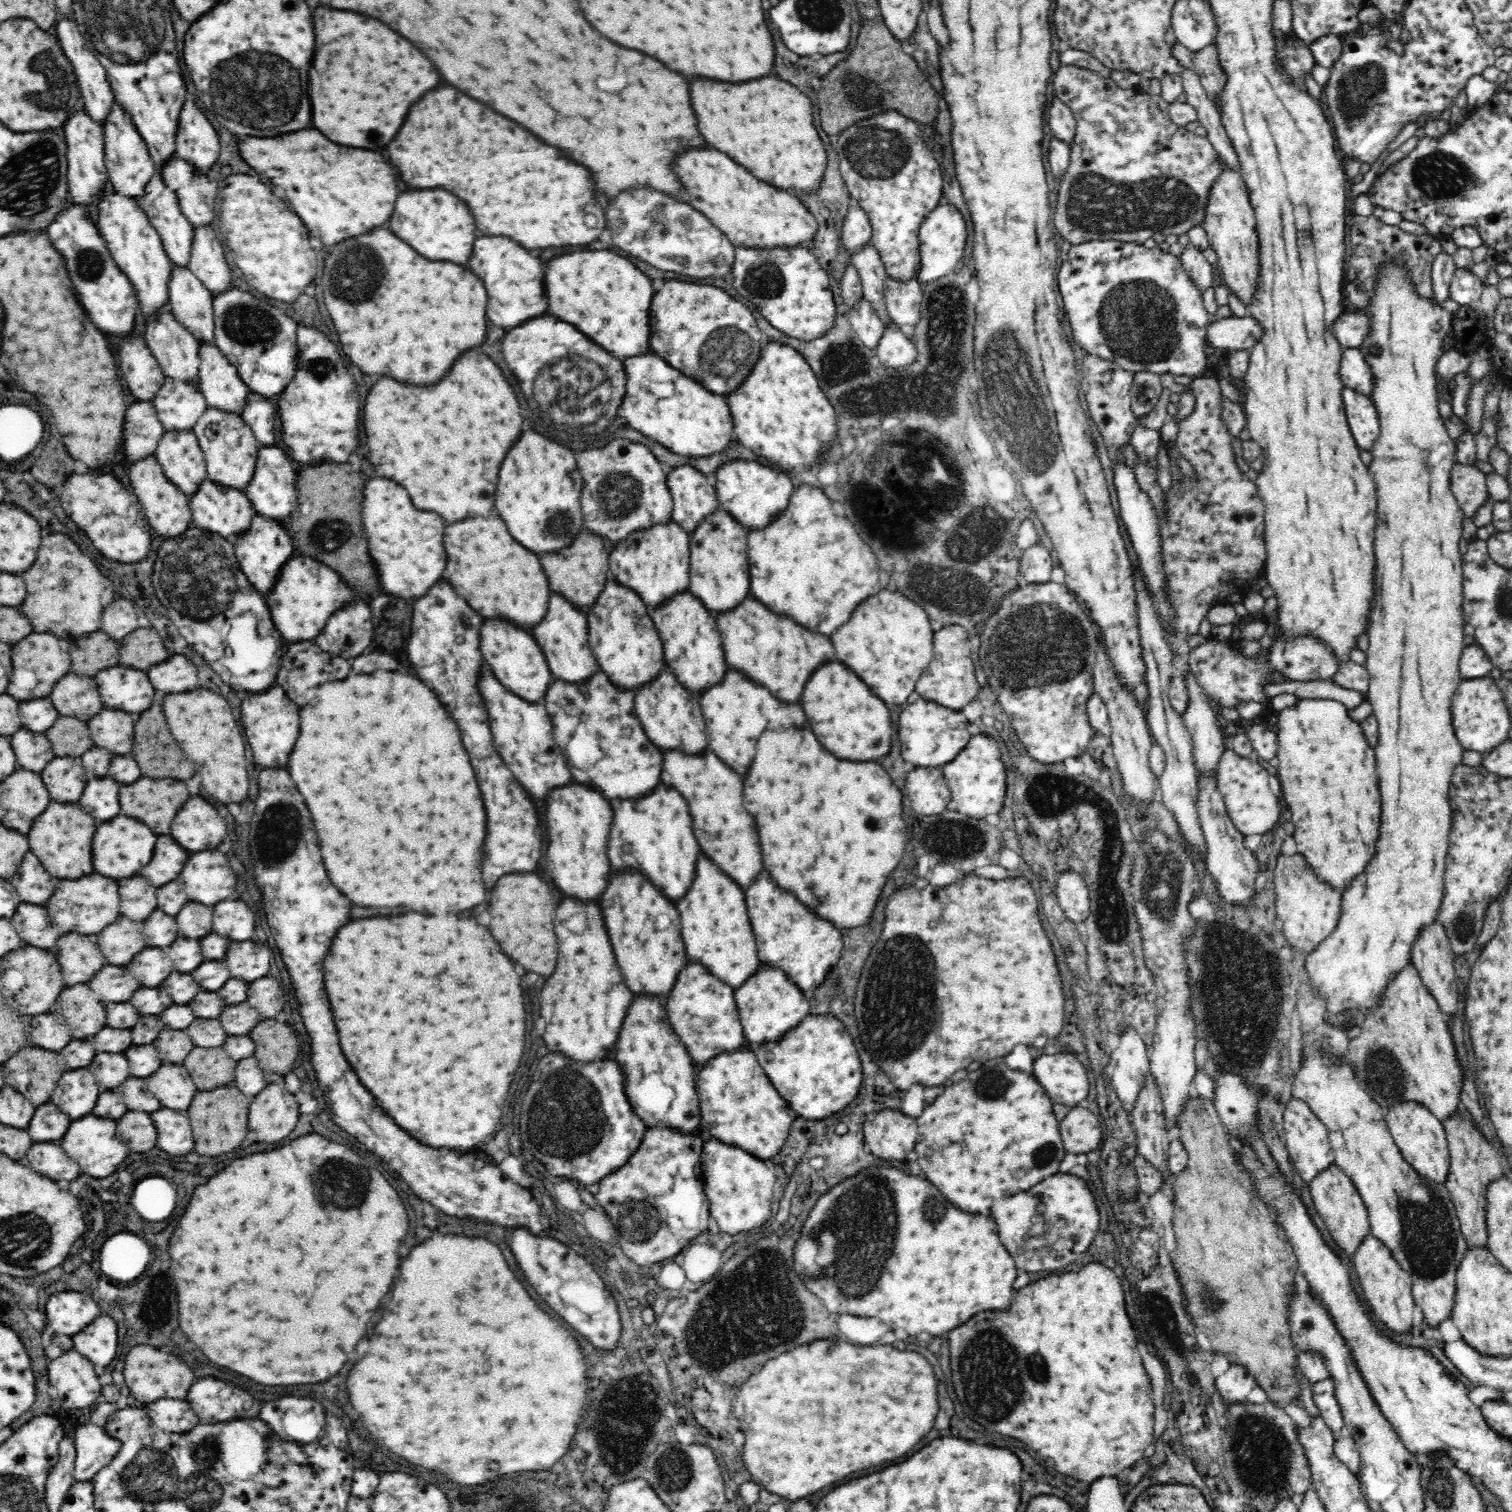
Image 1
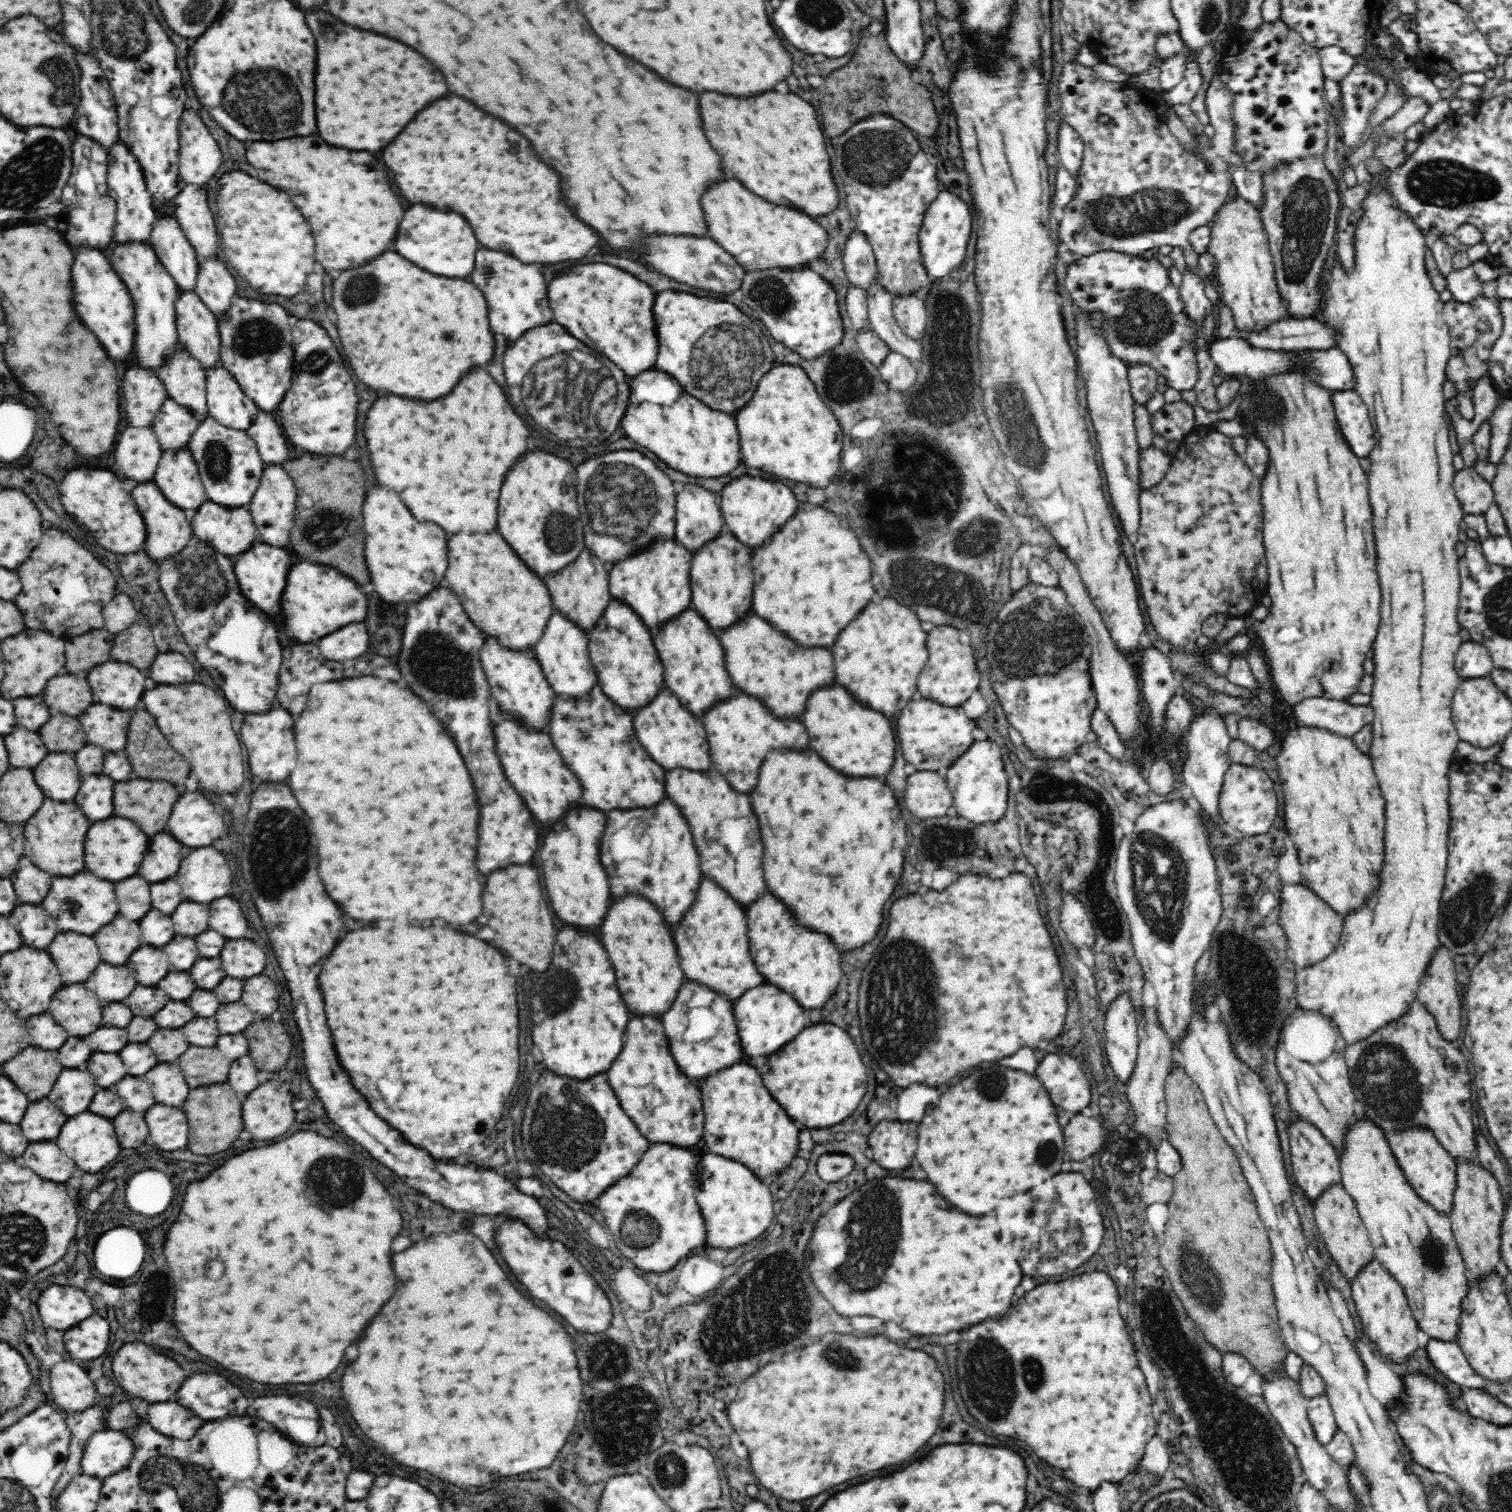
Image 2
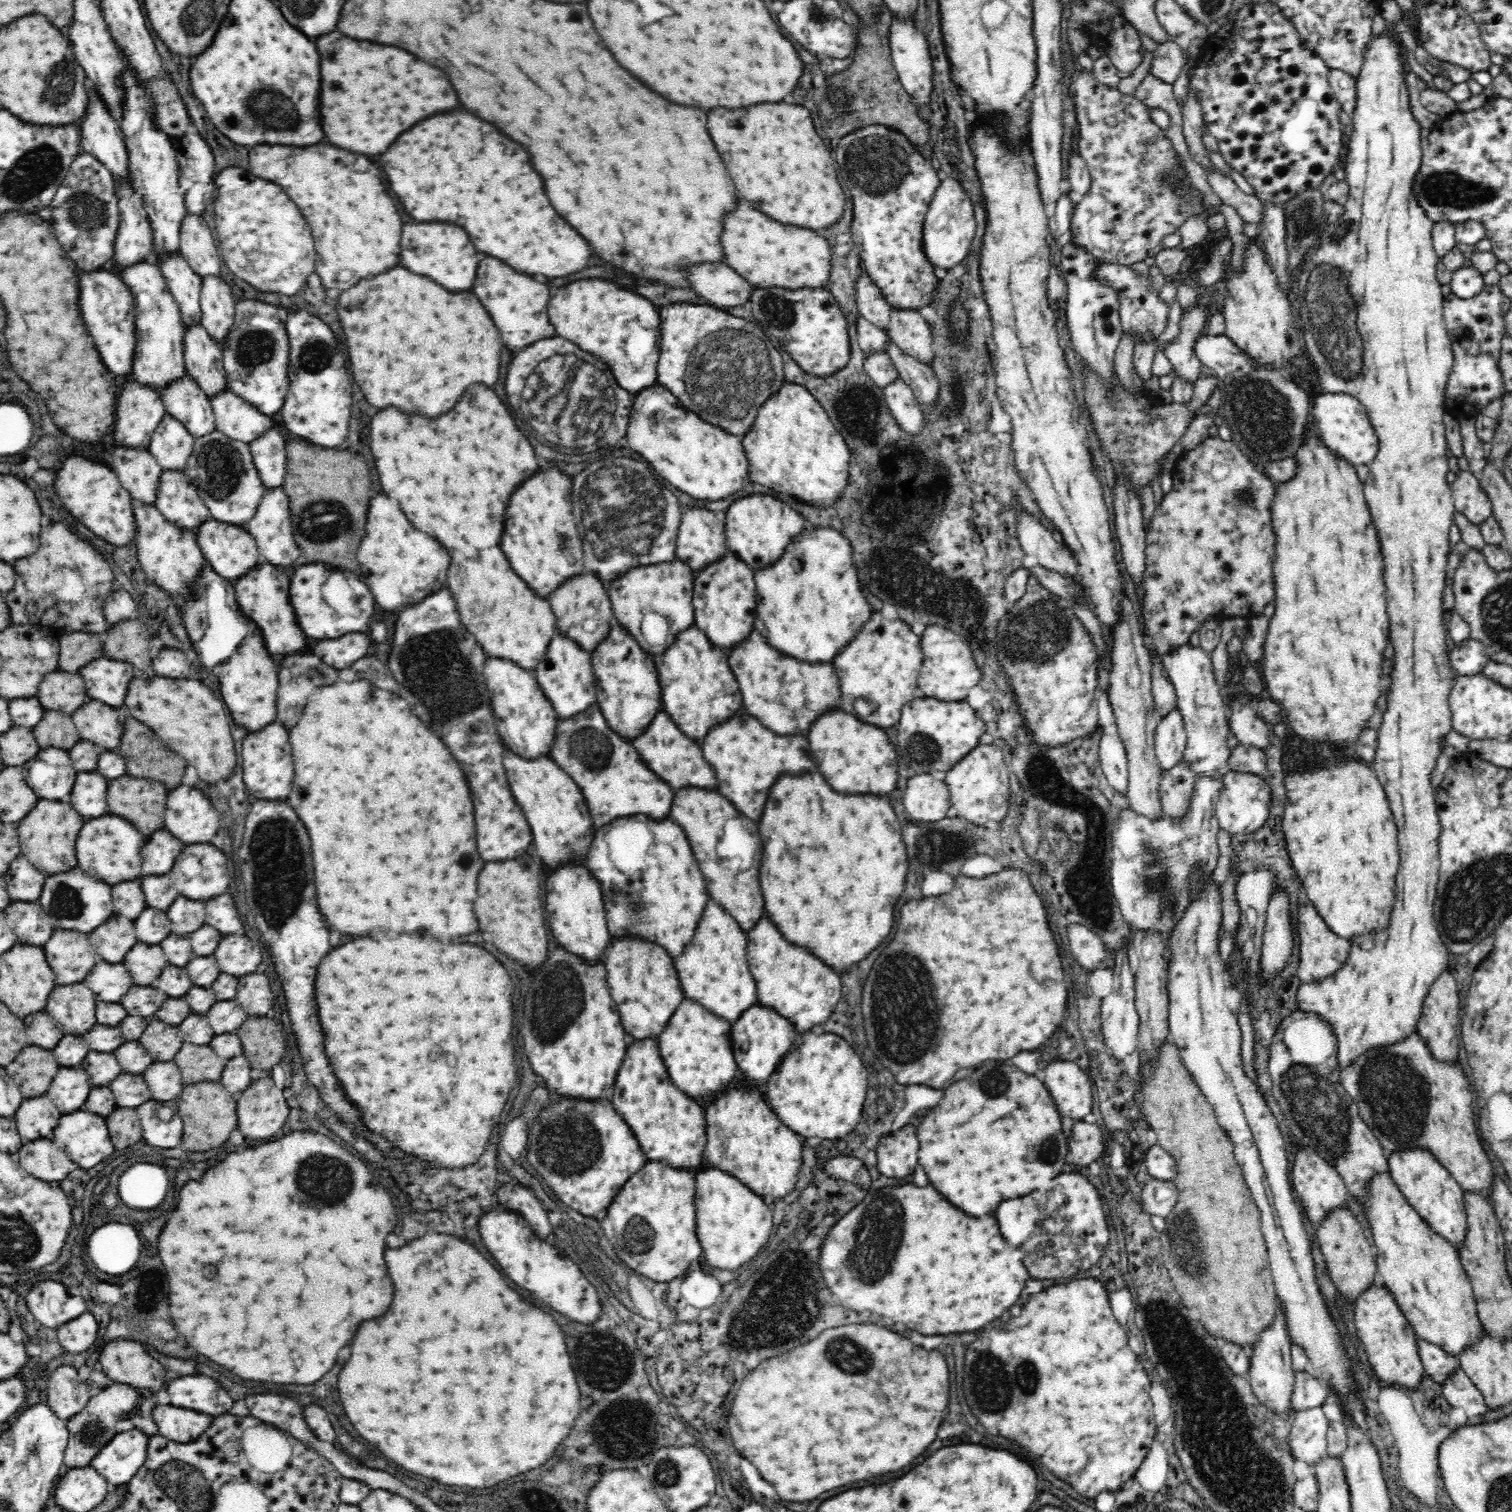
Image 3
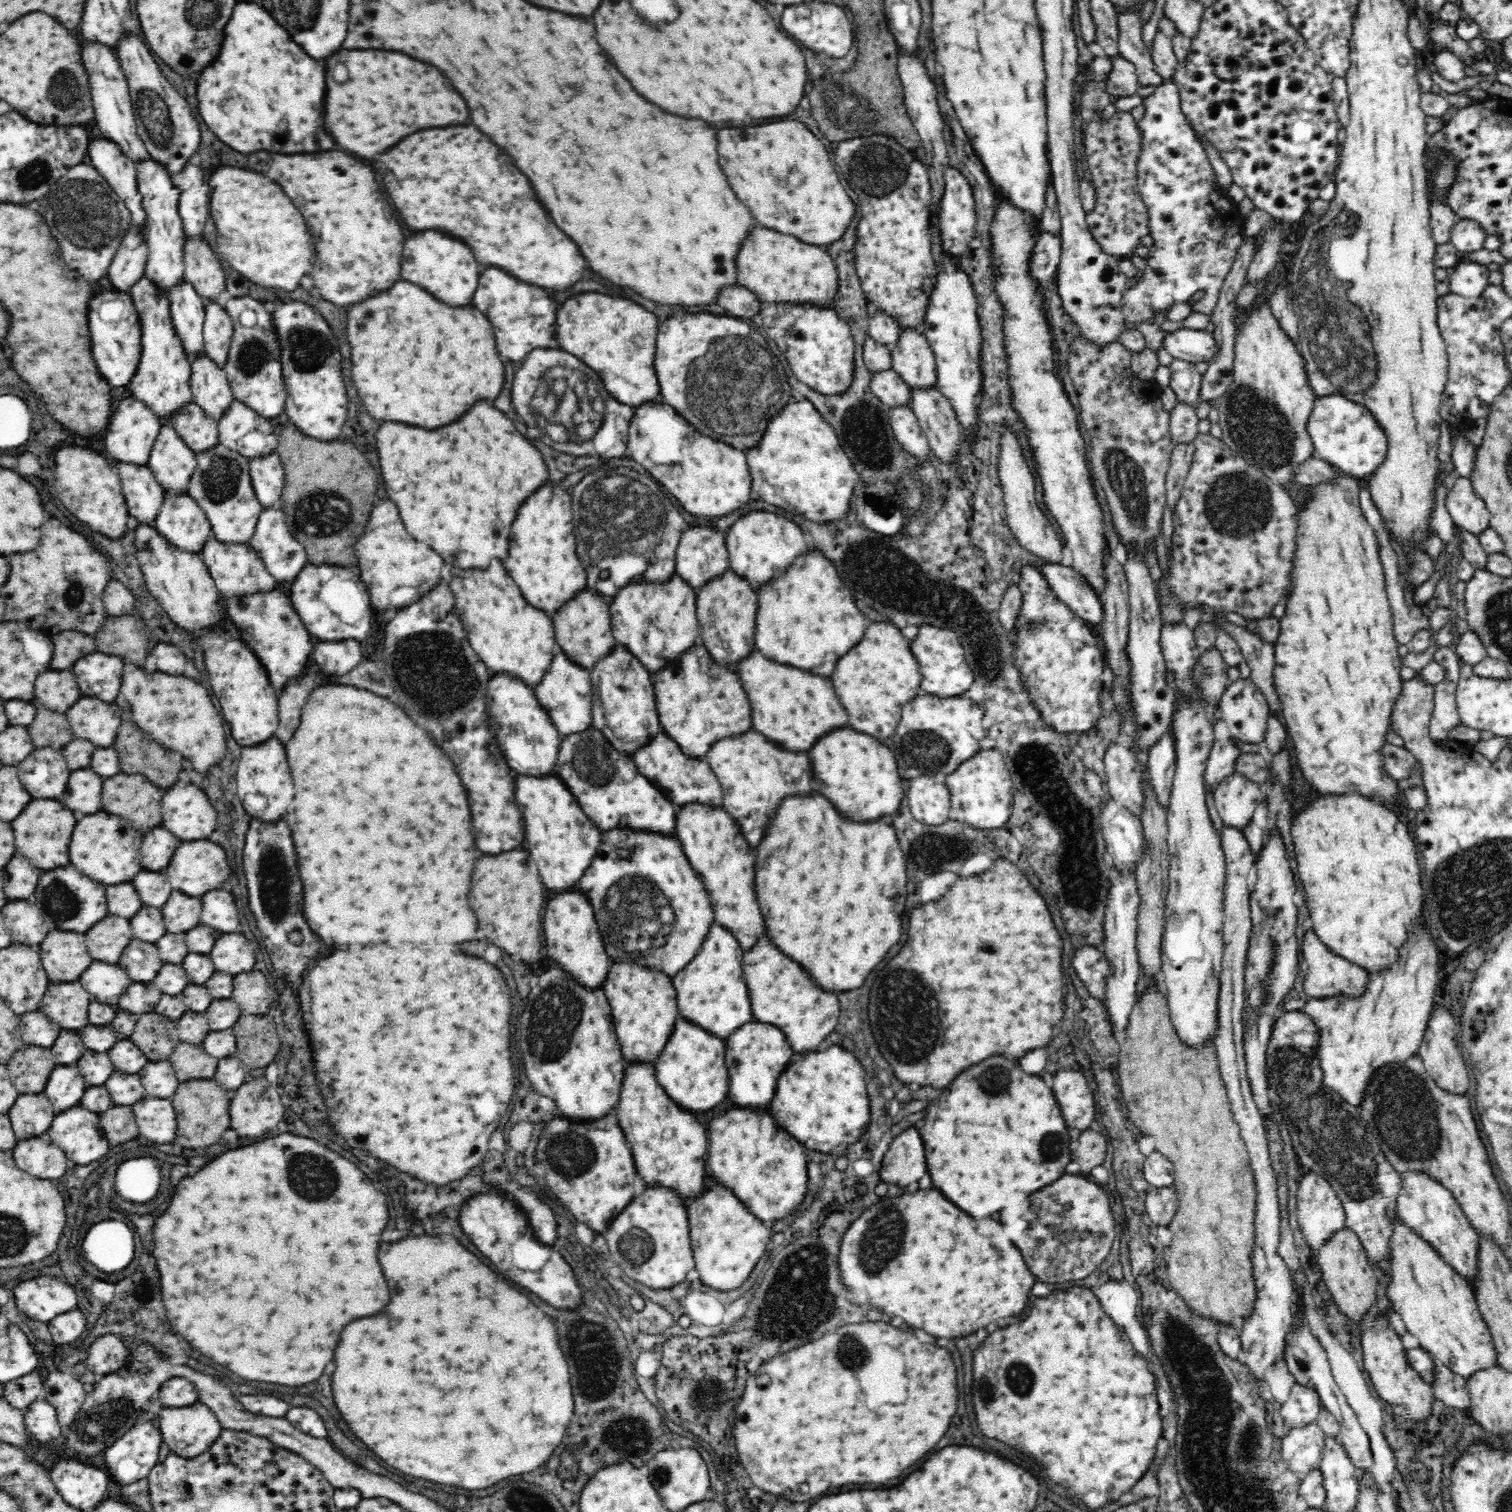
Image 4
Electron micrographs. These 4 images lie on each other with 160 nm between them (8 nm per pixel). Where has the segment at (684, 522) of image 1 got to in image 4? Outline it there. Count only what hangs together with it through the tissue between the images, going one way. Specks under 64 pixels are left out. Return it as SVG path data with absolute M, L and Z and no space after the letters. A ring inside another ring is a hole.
M699 525L690 526L682 533L676 551L675 574L690 587L699 590L712 579L721 577L728 569L729 558L724 533Z

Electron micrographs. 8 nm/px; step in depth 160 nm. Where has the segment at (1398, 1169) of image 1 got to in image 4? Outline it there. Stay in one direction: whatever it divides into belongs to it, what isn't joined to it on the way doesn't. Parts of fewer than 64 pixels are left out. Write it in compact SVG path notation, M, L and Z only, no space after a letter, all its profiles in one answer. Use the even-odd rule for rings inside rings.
M1398 1218L1393 1232L1388 1298L1404 1319L1408 1332L1420 1341L1441 1367L1460 1375L1468 1382L1478 1371L1498 1365L1491 1332L1481 1316L1475 1294L1452 1267L1442 1263L1436 1251L1426 1241L1408 1231Z

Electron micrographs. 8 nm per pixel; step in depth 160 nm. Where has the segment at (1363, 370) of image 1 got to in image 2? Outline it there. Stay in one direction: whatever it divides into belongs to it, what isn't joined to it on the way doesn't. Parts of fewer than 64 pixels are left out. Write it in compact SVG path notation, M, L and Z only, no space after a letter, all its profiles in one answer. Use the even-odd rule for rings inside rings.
M1236 336L1211 342L1208 351L1217 370L1230 380L1265 382L1274 376L1286 376L1292 374L1292 371L1302 371L1303 374L1307 374L1311 384L1314 382L1325 390L1332 392L1353 388L1352 365L1348 363L1344 352L1337 348L1300 352L1276 351L1256 348Z

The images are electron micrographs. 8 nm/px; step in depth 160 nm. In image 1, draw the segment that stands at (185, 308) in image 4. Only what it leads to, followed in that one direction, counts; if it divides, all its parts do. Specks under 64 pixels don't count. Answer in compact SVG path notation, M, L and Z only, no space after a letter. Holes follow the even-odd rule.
M155 173L151 181L146 185L146 194L137 200L139 207L145 212L146 217L158 235L166 251L166 255L171 260L173 267L189 268L191 259L192 239L194 238L194 227L188 222L184 213L178 206L178 197L169 186L166 186L163 178Z

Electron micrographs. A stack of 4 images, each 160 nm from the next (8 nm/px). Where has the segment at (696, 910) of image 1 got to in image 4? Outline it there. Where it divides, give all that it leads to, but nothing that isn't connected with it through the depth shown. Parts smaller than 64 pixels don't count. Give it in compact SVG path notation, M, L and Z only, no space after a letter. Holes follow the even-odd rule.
M716 922L711 927L700 952L671 981L676 989L679 1015L700 1029L726 1040L737 1028L748 1024L753 1018L748 987L742 976L744 952L726 928Z

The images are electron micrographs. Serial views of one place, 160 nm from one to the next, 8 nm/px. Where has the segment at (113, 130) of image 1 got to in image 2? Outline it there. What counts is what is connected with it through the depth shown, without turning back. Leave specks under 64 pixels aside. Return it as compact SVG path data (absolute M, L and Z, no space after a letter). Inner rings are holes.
M118 141L108 152L107 186L108 194L116 201L116 224L113 234L114 245L120 243L148 243L157 219L154 212L152 193L144 182L144 173L130 149Z

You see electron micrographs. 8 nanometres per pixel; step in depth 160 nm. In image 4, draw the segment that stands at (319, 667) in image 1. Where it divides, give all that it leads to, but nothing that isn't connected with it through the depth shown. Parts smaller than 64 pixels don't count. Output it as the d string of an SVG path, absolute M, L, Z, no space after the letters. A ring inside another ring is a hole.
M304 674L299 676L296 682L288 683L280 692L278 704L278 726L276 729L276 738L282 744L288 744L290 738L294 736L296 728L300 726L300 714L302 714L302 706L304 700L308 698L310 690L322 684L322 676L320 674Z

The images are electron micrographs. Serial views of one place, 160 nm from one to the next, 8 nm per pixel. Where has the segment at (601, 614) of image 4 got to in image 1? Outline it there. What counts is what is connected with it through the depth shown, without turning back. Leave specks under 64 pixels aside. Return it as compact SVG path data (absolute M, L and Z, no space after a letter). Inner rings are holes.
M582 528L573 543L562 551L540 556L540 564L548 576L551 592L562 595L568 603L582 612L593 607L596 599L606 587L609 574L609 553L611 549L604 544L604 539L592 534L588 529Z

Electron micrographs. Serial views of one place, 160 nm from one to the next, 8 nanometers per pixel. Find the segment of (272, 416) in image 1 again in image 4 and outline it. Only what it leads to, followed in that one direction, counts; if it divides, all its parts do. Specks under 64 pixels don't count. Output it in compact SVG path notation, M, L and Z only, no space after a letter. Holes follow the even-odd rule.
M278 451L252 459L249 469L252 488L262 508L277 508L284 488L284 467L280 464Z

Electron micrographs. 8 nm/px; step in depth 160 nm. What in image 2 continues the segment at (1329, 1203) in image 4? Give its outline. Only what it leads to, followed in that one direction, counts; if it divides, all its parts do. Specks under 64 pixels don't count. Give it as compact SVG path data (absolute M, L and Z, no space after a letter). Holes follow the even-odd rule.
M1298 1118L1298 1121L1289 1126L1289 1138L1285 1142L1290 1147L1292 1172L1296 1184L1304 1191L1304 1194L1314 1202L1320 1195L1328 1191L1330 1187L1341 1184L1341 1168L1339 1156L1334 1147L1314 1125Z

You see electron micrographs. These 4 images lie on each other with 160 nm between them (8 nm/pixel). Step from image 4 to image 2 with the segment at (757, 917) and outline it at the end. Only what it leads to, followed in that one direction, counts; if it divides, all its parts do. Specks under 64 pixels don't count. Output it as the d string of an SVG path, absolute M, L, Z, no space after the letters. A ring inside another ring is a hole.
M672 770L666 774L666 792L680 806L680 812L684 818L688 818L688 824L692 826L694 834L694 844L700 854L700 870L704 878L714 881L724 891L730 892L730 896L748 908L748 904L756 902L764 892L764 874L762 874L762 844L754 844L748 850L752 852L742 852L738 854L738 860L732 858L732 854L718 842L720 834L720 822L730 818L730 816L752 816L752 806L748 802L746 794L734 792L728 782L718 774L712 772L712 776L700 774L700 772L688 772L688 770Z

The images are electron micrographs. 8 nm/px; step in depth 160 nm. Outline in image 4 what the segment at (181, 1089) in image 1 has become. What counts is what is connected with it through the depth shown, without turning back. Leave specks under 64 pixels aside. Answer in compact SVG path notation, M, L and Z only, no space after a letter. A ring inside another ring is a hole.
M148 1062L138 1076L146 1094L154 1098L170 1098L180 1084L170 1062Z

